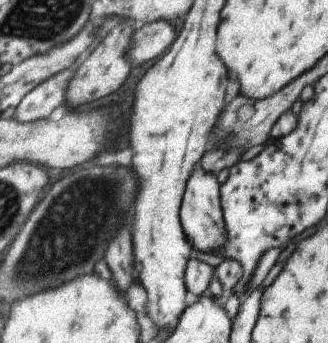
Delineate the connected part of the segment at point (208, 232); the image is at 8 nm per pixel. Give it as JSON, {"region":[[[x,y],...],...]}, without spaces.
{"region":[[[200,165],[188,181],[181,219],[187,237],[196,251],[222,256],[225,242],[229,239],[229,230],[223,213],[222,184],[220,185],[215,174],[204,171]]]}

